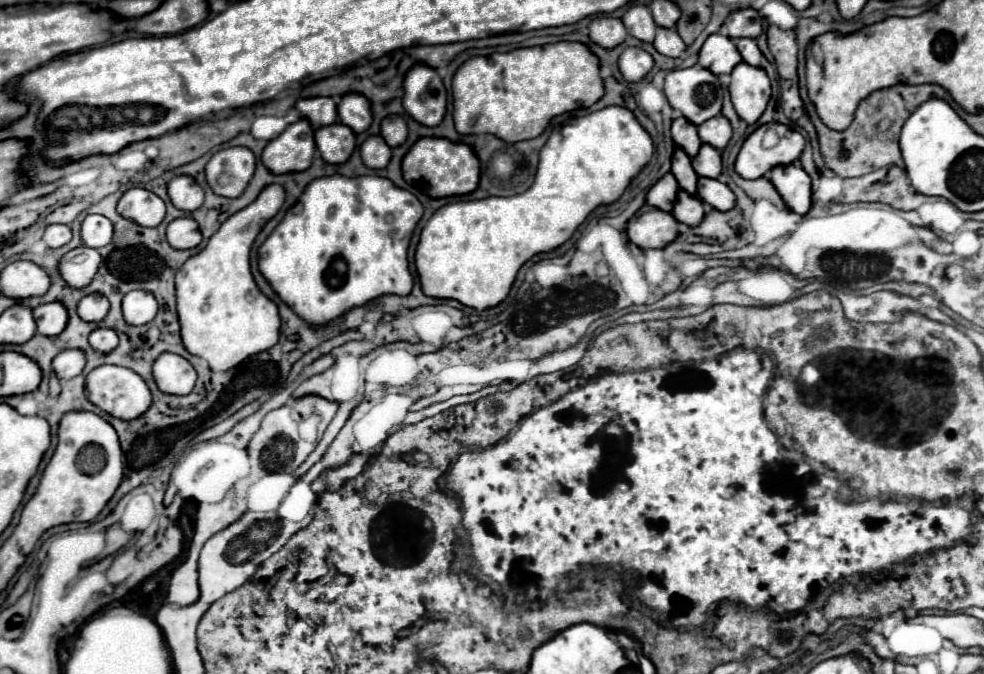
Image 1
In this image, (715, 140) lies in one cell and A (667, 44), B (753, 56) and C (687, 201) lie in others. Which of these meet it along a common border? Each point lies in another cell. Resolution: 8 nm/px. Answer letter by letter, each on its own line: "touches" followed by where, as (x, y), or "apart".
A: apart
B: apart
C: apart

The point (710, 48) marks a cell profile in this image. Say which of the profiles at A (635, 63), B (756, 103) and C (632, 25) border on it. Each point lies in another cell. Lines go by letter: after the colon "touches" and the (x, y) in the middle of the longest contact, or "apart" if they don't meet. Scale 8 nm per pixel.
A: apart
B: touches (735, 66)
C: apart

